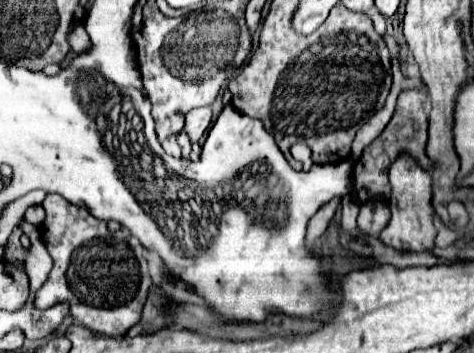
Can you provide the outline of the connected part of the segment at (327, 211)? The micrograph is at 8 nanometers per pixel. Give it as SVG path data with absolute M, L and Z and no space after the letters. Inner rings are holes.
M335 197L335 199L331 199L329 203L325 203L325 205L311 217L309 227L307 227L307 239L305 239L307 245L311 245L315 239L319 239L319 237L325 233L325 229L329 227L329 223L331 223L337 207L339 207L339 203L341 203L341 197Z

